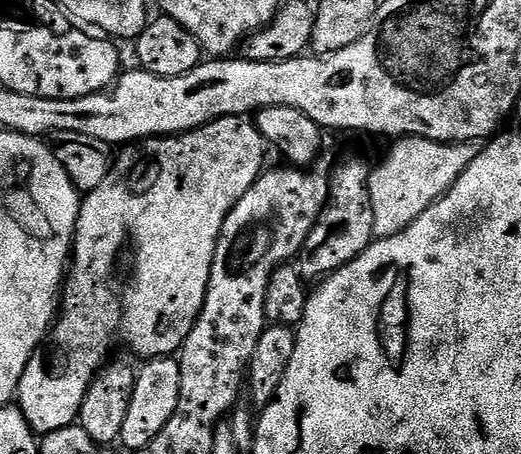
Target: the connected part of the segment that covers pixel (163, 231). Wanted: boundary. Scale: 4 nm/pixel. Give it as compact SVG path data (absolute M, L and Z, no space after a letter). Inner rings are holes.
M249 116L240 117L221 117L218 121L209 121L207 125L202 125L199 129L192 129L188 133L179 133L177 135L167 135L164 137L152 137L145 142L146 145L146 165L142 162L142 145L131 143L125 146L122 153L117 154L116 163L111 164L110 174L100 183L100 187L89 190L82 200L81 213L78 216L78 227L74 233L74 247L72 250L72 264L68 269L68 276L64 281L64 292L60 297L60 312L54 322L54 327L50 331L48 340L42 348L36 350L28 367L24 367L24 375L18 384L16 394L17 408L21 409L24 419L34 429L35 434L45 435L52 431L60 431L64 427L75 424L78 419L78 412L84 403L84 395L88 387L93 383L94 378L102 371L103 365L111 360L110 348L117 341L123 341L124 344L130 345L130 349L136 356L141 359L151 357L168 357L177 354L182 348L182 344L188 339L196 319L202 313L204 299L208 291L208 279L212 271L212 259L218 246L218 236L226 222L226 216L236 207L236 203L244 196L251 187L258 182L258 178L264 172L264 166L267 164L266 152L268 146L258 130L257 124ZM126 240L134 244L134 274L130 277L130 282L123 287L122 293L114 289L114 260L118 257L118 252L126 245Z

